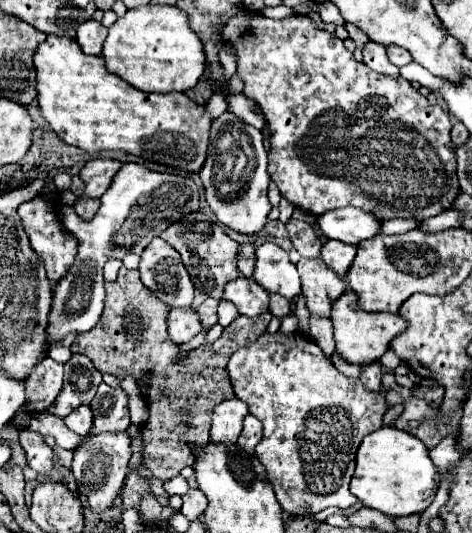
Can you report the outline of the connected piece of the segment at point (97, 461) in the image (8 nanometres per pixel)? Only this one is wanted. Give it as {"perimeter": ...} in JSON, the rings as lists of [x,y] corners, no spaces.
{"perimeter":[[[127,431],[121,433],[99,433],[75,451],[71,471],[77,481],[77,491],[87,497],[93,511],[105,511],[119,495],[119,489],[127,477],[131,459],[131,437]]]}

